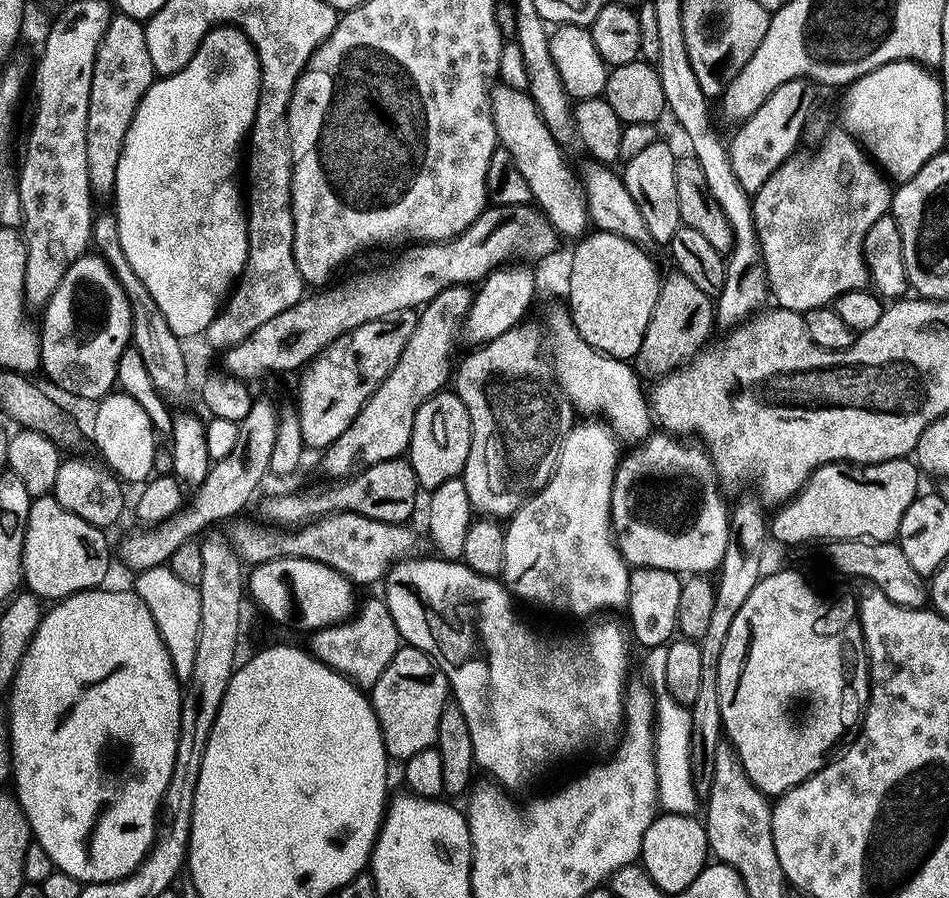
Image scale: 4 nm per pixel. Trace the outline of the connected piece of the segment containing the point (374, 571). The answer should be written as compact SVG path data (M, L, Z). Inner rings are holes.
M337 512L297 527L295 530L237 521L230 542L247 565L255 566L280 556L318 561L338 570L353 585L379 583L397 561L411 557L418 536L409 525L378 522L352 512Z

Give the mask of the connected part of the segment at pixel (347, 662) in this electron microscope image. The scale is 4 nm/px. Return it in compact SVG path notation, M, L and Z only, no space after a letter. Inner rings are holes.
M383 599L368 600L357 607L354 615L343 624L332 624L328 628L317 628L311 633L310 651L316 659L328 668L352 681L361 690L370 690L382 670L390 663L390 658L402 647L402 629L394 626L394 618L390 618L390 610Z

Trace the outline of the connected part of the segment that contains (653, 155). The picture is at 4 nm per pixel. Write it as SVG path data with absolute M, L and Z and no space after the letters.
M664 142L649 146L641 150L623 165L622 175L626 190L630 190L630 198L642 210L642 219L646 222L646 230L650 230L653 241L658 245L671 245L672 235L681 227L680 211L678 210L678 182L676 181L677 153L672 153L672 148Z

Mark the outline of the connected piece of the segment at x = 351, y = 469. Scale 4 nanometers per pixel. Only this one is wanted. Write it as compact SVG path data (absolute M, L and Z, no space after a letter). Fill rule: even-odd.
M453 284L451 288L443 288L430 303L419 309L414 334L410 334L410 342L406 342L406 350L398 358L398 362L390 370L390 374L370 394L370 398L358 410L354 422L346 426L346 430L330 447L323 449L324 472L330 478L347 478L363 472L365 468L372 467L383 460L403 457L408 450L410 434L414 430L414 414L436 392L449 383L454 372L454 360L452 355L456 352L456 343L462 340L464 332L464 320L468 317L468 311L472 305L474 292L471 287L462 284Z

